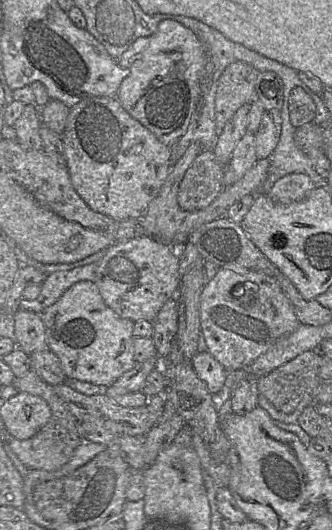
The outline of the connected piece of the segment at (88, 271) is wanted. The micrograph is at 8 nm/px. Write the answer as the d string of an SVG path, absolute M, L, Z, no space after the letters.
M95 263L75 267L71 270L52 272L41 283L41 291L38 297L34 300L22 298L19 303L19 309L41 314L47 307L55 303L73 284L83 280L95 282L96 273L97 264Z

